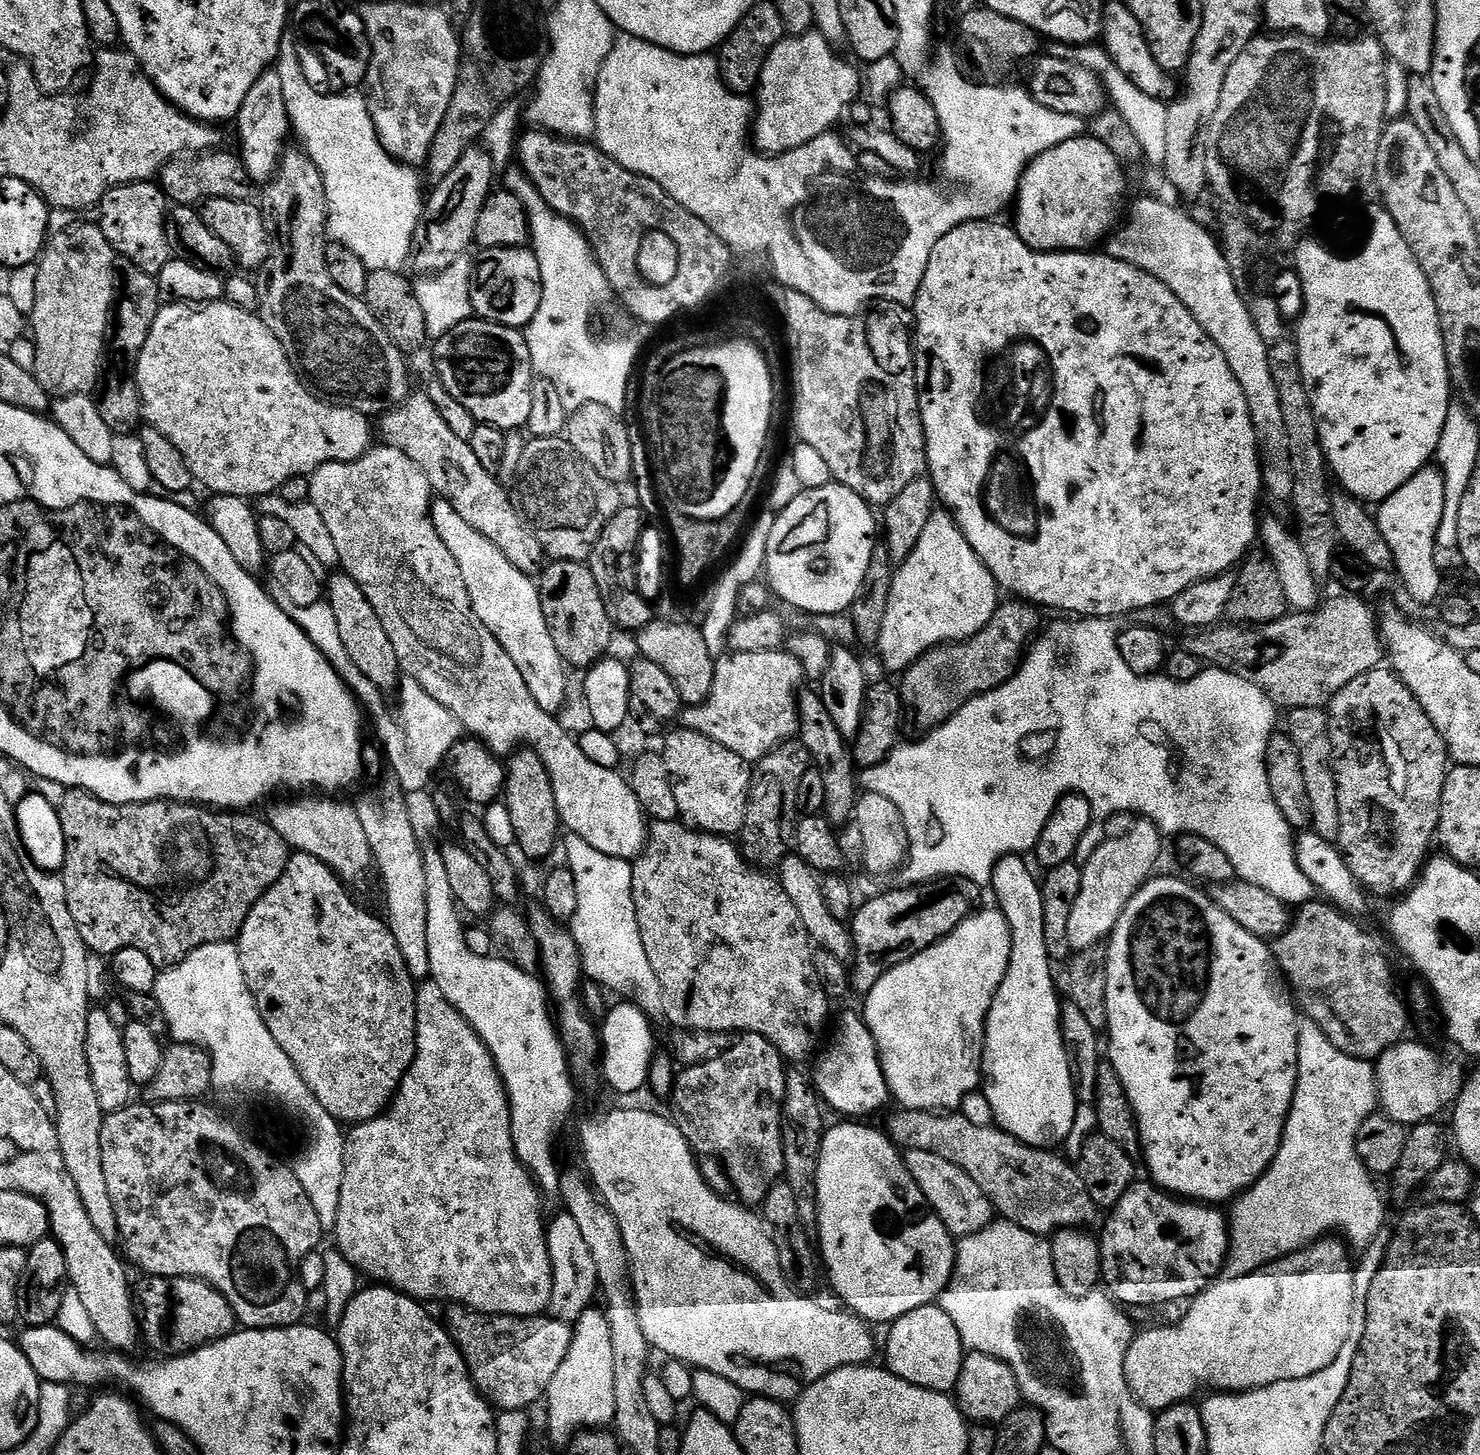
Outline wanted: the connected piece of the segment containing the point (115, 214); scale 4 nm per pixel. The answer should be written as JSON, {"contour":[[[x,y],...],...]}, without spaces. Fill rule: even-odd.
{"contour":[[[137,182],[111,188],[100,199],[98,211],[100,211],[98,227],[106,234],[117,257],[124,259],[125,256],[129,260],[127,262],[129,265],[141,268],[144,272],[159,274],[165,268],[170,259],[168,247],[170,201],[159,183]]]}

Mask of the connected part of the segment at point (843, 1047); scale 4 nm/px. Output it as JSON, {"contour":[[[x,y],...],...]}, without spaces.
{"contour":[[[859,1011],[841,1014],[840,1021],[836,1024],[836,1033],[833,1034],[828,1049],[826,1048],[827,1044],[818,1056],[820,1061],[816,1064],[814,1087],[821,1101],[840,1115],[837,1117],[868,1118],[864,1116],[872,1116],[890,1104],[888,1083],[882,1074],[880,1055]]]}

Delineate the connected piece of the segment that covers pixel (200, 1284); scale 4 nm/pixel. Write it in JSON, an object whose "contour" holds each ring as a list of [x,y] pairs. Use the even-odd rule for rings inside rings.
{"contour":[[[148,1276],[134,1288],[136,1319],[140,1321],[140,1335],[143,1343],[149,1344],[154,1351],[165,1357],[185,1356],[213,1340],[230,1336],[237,1331],[238,1321],[230,1302],[218,1290],[214,1290],[204,1280],[195,1280],[192,1276]]]}

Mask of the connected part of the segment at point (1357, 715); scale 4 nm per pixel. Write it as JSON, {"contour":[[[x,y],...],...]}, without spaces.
{"contour":[[[1377,666],[1342,686],[1326,705],[1326,711],[1332,769],[1338,786],[1340,854],[1365,893],[1373,897],[1399,897],[1416,883],[1429,859],[1428,847],[1434,844],[1442,790],[1450,771],[1448,747],[1430,722],[1426,710],[1422,710],[1418,698],[1414,698],[1395,672],[1384,666]]]}

